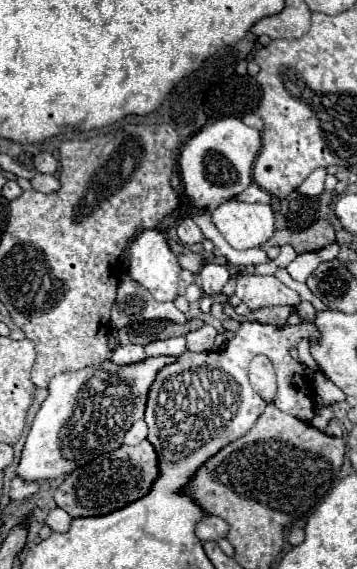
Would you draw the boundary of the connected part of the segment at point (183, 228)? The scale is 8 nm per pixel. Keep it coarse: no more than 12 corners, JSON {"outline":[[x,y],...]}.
{"outline":[[190,217],[178,225],[184,245],[204,241],[202,231]]}

